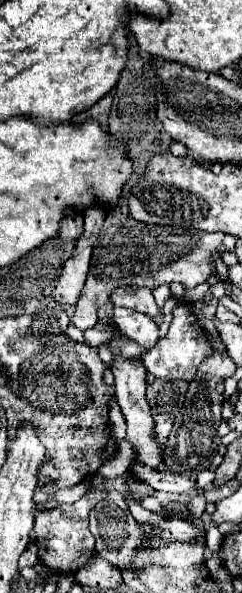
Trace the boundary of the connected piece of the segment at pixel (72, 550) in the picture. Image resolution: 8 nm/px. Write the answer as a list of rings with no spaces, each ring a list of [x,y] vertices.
[[[91,488],[83,498],[79,498],[71,506],[57,506],[53,510],[41,510],[35,516],[35,542],[37,542],[37,556],[39,562],[55,574],[75,574],[93,558],[95,538],[89,532],[89,512],[95,508],[105,494],[101,490]]]

